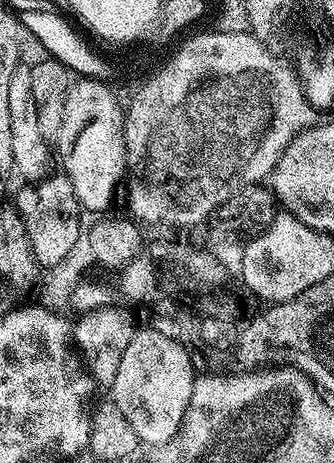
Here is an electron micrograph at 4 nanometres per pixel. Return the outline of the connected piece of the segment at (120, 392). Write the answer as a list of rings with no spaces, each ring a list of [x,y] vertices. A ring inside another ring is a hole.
[[[150,326],[140,327],[129,346],[125,346],[117,378],[109,385],[109,396],[140,441],[164,444],[179,429],[197,375],[186,350],[178,340],[165,338]]]

